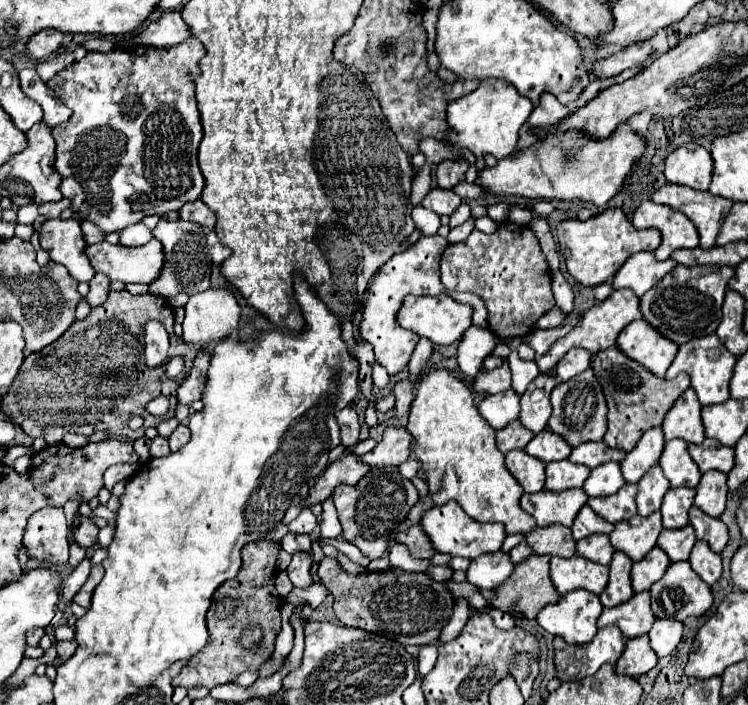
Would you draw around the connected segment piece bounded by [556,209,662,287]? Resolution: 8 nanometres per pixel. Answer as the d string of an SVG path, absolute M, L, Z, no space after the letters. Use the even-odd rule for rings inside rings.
M606 209L600 215L594 215L586 221L578 219L566 219L558 223L556 229L558 235L558 245L560 253L566 259L568 273L586 287L596 287L610 277L622 267L622 263L638 251L654 251L660 245L660 231L656 229L634 229L634 225L626 219L622 209Z

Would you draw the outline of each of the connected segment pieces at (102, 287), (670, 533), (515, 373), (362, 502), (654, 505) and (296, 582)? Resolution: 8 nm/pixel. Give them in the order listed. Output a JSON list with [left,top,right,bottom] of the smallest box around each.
[[86,273,110,307],[658,525,696,561],[508,338,540,395],[332,469,418,561],[636,465,670,517],[286,553,312,589]]

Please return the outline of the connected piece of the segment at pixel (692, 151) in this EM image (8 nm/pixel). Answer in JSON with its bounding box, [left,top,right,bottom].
[664,143,712,191]

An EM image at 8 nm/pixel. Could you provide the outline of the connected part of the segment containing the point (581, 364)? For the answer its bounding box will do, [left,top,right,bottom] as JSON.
[556,349,590,381]

